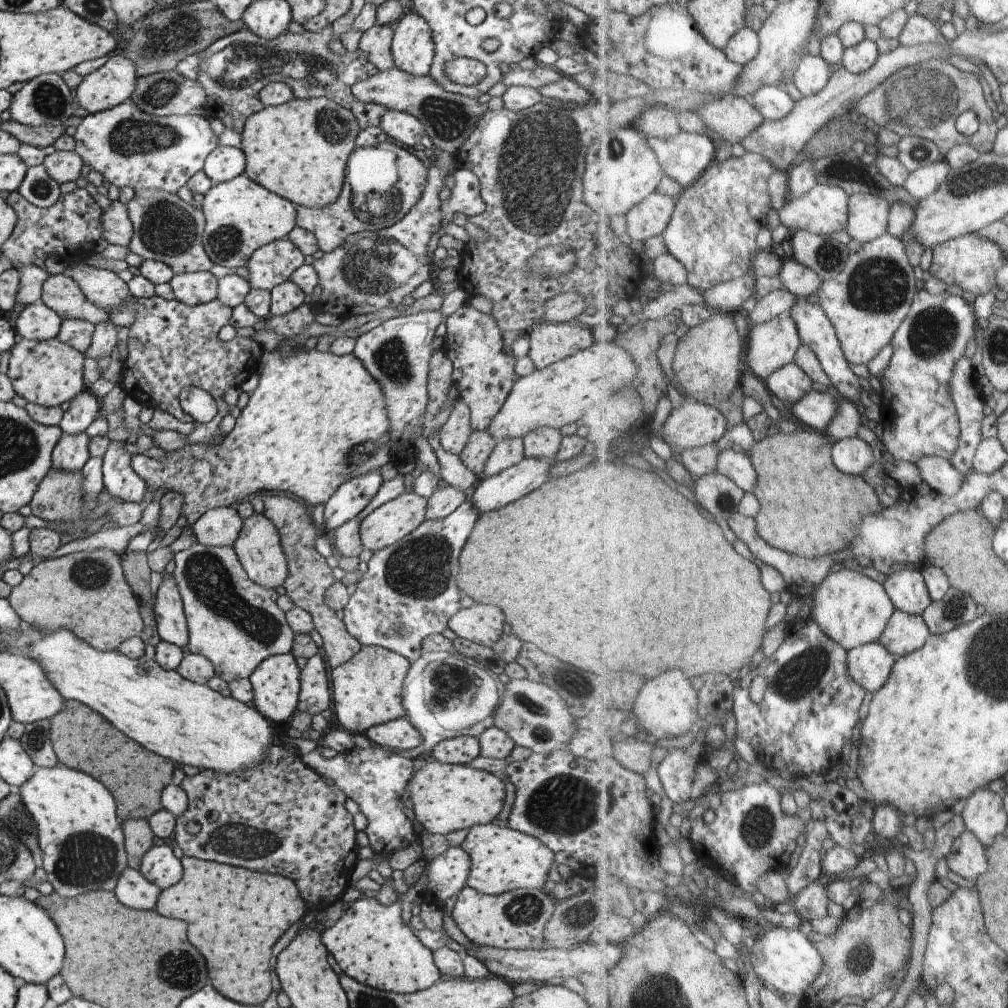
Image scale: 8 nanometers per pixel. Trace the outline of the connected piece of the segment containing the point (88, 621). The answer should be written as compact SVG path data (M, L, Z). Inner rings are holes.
M110 549L79 551L40 562L33 566L22 582L13 587L7 598L22 622L35 629L49 633L61 628L72 631L80 640L85 640L99 651L116 651L120 644L142 634L144 623L140 615L140 602L133 593L123 573L122 555Z

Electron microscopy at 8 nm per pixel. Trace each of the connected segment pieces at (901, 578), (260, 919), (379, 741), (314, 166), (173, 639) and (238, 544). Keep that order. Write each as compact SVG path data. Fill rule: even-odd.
M922 567L902 569L891 575L885 585L900 611L924 615L934 604L935 598Z
M184 855L180 860L183 866L182 878L160 893L154 909L162 916L180 919L188 924L189 941L205 958L209 982L222 996L243 1005L261 1005L273 991L270 970L274 944L310 910L301 897L297 884L282 875L253 871L208 859Z
M406 716L370 727L365 735L374 745L385 749L412 750L424 742L423 736Z
M294 97L292 100L285 102L278 106L264 107L260 112L254 113L248 117L245 122L243 131L241 132L240 148L245 154L245 173L259 185L262 185L266 190L276 193L278 196L288 199L291 203L296 206L308 207L311 209L321 209L328 205L334 204L336 199L339 197L340 191L343 187L345 179L345 168L347 165L348 157L351 152L357 147L355 143L356 137L360 132L357 118L350 109L342 107L333 100L327 99L326 97L318 97L313 99L300 100Z
M166 573L163 576L157 590L154 610L161 640L185 650L189 641L189 630L183 611L183 600L173 574Z
M255 512L243 520L242 530L234 541L233 547L242 563L243 570L253 583L258 583L269 589L276 589L284 584L285 578L289 575L289 567L281 547L277 528L269 518L266 518L264 513Z

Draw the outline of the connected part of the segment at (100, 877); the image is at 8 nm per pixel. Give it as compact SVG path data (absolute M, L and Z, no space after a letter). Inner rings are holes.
M59 763L50 768L36 766L32 776L16 791L35 820L43 852L41 866L54 890L63 897L77 897L90 891L114 891L120 874L127 867L127 854L116 801L108 788L88 773Z

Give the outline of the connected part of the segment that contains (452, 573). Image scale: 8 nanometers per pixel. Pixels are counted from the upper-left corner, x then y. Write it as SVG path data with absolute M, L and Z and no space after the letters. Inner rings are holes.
M465 500L452 514L441 519L426 519L402 540L376 551L367 562L368 570L356 583L356 591L342 609L341 621L348 634L361 645L378 645L392 649L411 663L420 658L422 640L432 634L442 633L447 628L448 621L461 609L460 600L464 594L457 585L459 556L479 515L474 503ZM400 628L408 630L407 635L401 635L398 632Z

